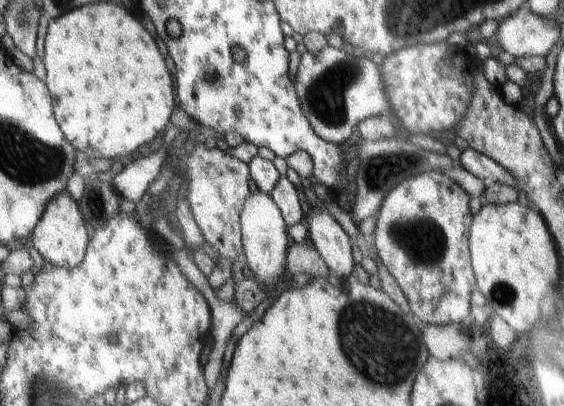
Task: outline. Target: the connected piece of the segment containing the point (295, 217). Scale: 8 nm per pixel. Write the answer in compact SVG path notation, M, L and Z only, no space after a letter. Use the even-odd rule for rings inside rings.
M286 175L279 176L274 190L269 195L274 204L280 209L287 226L298 224L304 220L304 212L302 212L298 202L297 189Z

